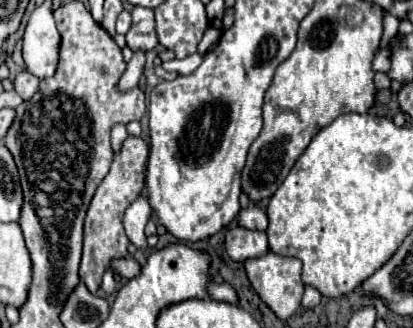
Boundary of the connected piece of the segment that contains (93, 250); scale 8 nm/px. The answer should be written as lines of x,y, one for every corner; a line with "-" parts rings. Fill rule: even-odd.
128,137
118,153
114,153
112,167
108,175
98,185
88,213
84,221
84,253
82,253
82,265
80,265
80,279
86,283
86,287
96,293
100,287
100,279
104,271
108,269
110,259
114,257
126,257
128,251
128,237
122,227
122,217
128,205
132,205
144,187
146,179
146,163
148,163
148,143
140,137

